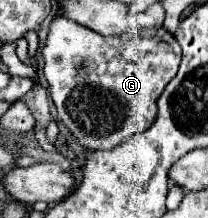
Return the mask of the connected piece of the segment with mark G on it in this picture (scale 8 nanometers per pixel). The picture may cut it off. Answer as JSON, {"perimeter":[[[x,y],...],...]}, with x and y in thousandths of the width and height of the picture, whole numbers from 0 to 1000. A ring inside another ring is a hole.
{"perimeter":[[[274,73],[245,92],[236,165],[197,257],[207,349],[236,385],[236,431],[274,486],[284,550],[409,679],[534,688],[620,624],[697,606],[736,578],[755,541],[755,450],[851,339],[870,220],[832,156],[813,156],[793,128],[668,128],[639,147],[620,138],[591,165],[486,165],[313,73]]]}

